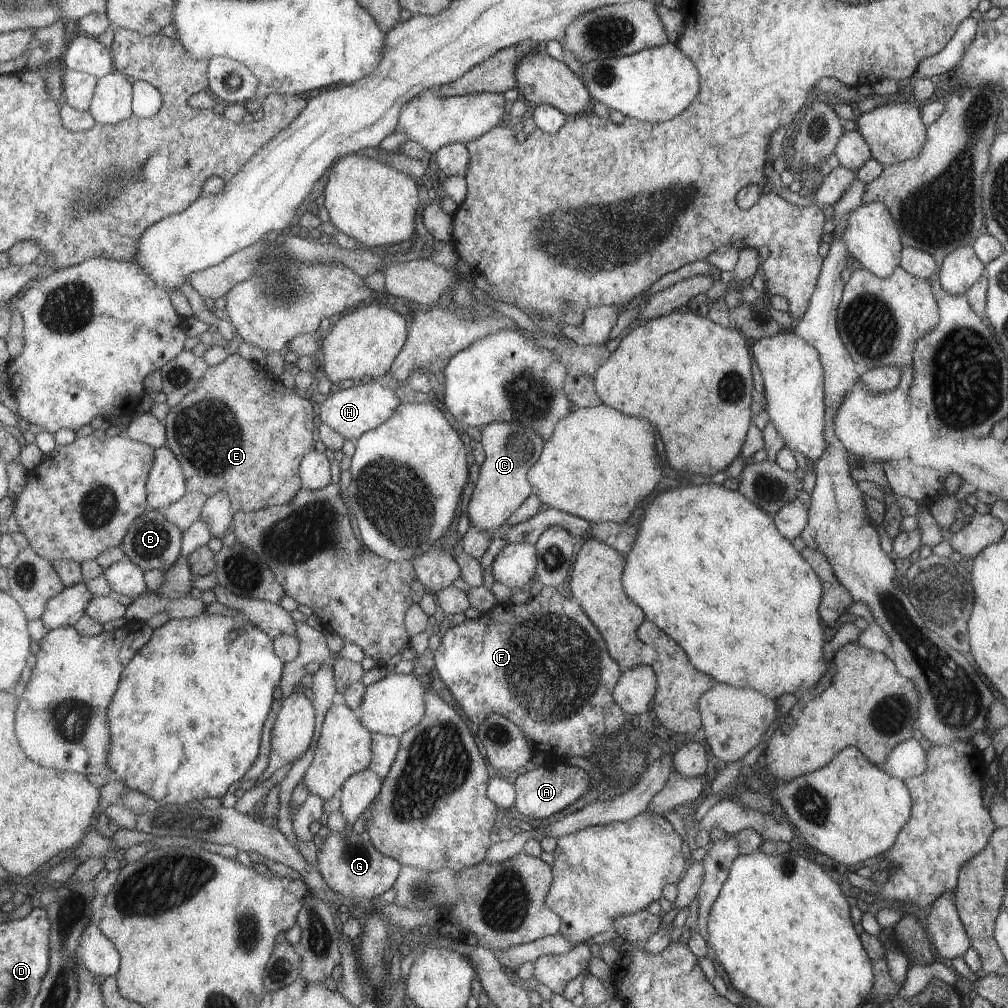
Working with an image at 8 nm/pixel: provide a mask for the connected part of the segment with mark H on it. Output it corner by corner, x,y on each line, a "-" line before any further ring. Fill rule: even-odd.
364,380
341,386
337,391
330,392
319,406
318,420
344,439
354,442
364,432
389,420
400,404
393,388
382,385
379,380

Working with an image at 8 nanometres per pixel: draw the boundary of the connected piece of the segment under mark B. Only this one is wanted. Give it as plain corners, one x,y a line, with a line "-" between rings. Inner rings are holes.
155,509
146,510
139,519
133,520
121,545
125,551
125,558
143,571
157,570
163,573
171,566
176,566
176,561
180,558
182,539
181,529
165,520
162,511

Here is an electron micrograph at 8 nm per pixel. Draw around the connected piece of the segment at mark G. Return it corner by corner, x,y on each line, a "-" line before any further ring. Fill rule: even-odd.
348,824
339,832
329,831
322,842
316,851
317,870
333,892
345,897
373,899
391,888
400,874
401,864
384,853
377,852
367,830
355,834
352,824

